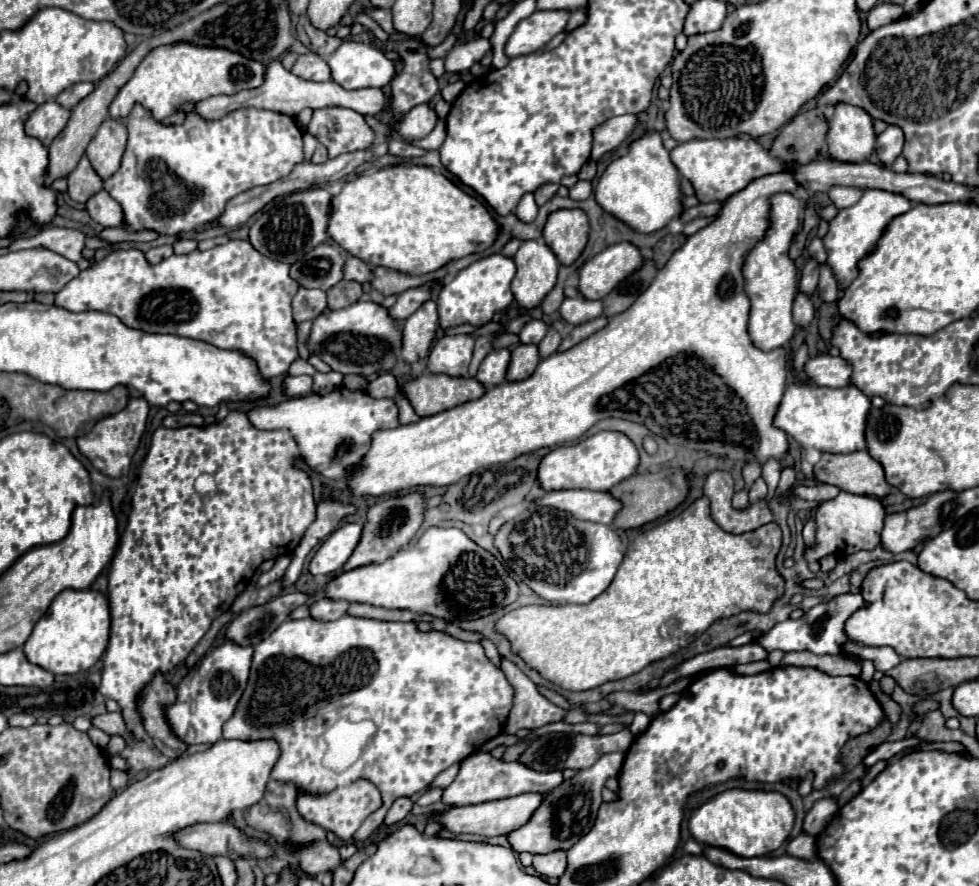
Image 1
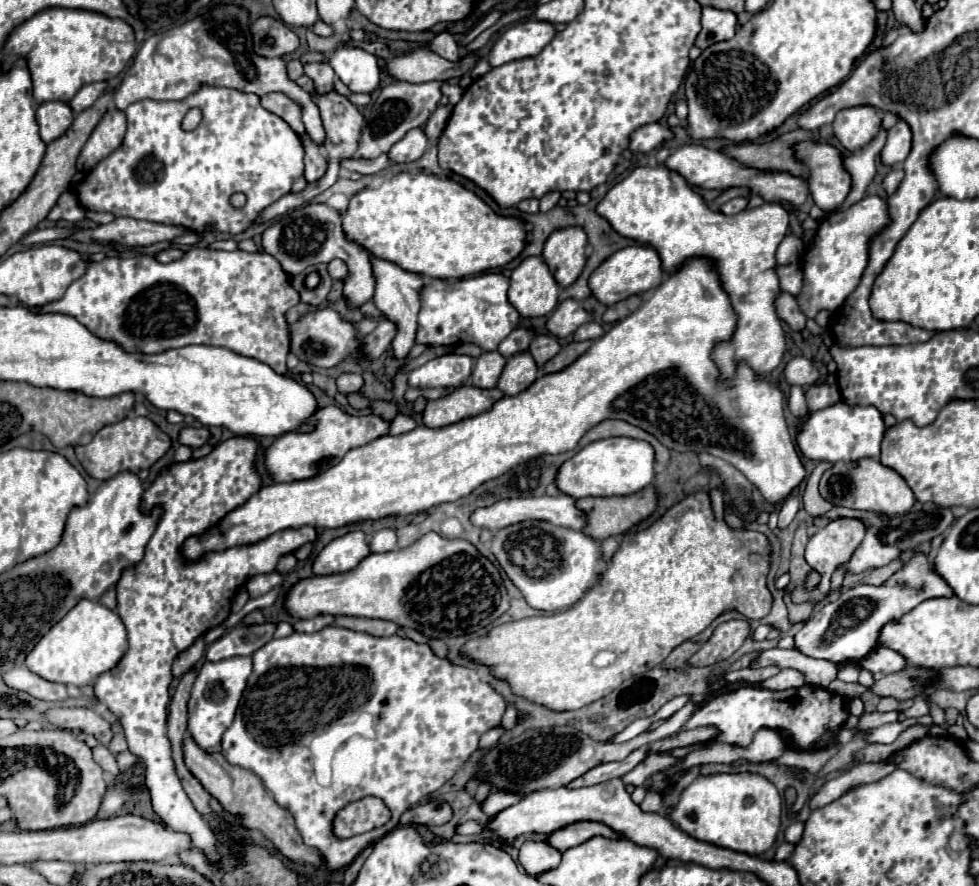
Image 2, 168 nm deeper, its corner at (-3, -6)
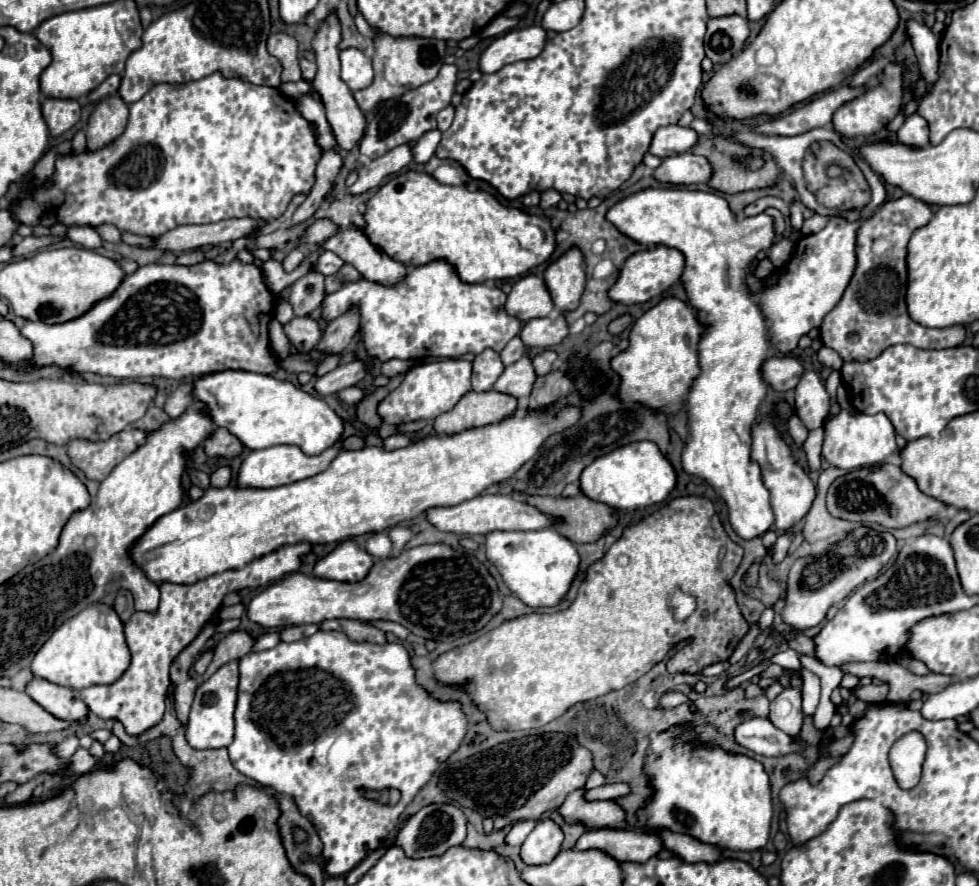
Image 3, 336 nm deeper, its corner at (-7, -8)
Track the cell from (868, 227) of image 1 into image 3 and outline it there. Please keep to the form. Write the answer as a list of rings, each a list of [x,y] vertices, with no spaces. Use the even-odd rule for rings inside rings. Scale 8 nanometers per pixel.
[[[831,217],[825,229],[797,241],[793,259],[779,271],[777,287],[763,287],[757,295],[763,315],[771,321],[771,339],[779,351],[793,351],[799,337],[819,327],[823,317],[843,297],[857,267],[855,247],[859,227],[861,221]]]

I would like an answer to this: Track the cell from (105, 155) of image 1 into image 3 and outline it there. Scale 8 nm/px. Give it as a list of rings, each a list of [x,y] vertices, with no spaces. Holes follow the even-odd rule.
[[[105,97],[101,99],[87,125],[87,151],[99,151],[105,145],[109,145],[113,139],[117,139],[127,125],[129,107],[123,103],[121,97]]]

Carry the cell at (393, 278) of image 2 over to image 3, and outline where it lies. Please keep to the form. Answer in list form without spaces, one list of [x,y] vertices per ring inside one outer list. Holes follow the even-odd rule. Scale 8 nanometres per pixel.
[[[345,229],[335,239],[329,239],[323,249],[337,253],[345,263],[351,263],[363,279],[391,287],[407,277],[407,267],[369,243],[361,229]]]

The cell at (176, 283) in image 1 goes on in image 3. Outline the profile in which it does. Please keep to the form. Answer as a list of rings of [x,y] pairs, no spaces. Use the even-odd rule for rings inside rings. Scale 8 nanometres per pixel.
[[[205,259],[191,267],[163,263],[143,265],[135,273],[125,275],[121,285],[109,297],[95,301],[95,305],[77,319],[55,325],[29,321],[21,331],[35,343],[35,359],[39,359],[39,367],[79,367],[79,371],[113,375],[119,379],[149,375],[193,379],[223,369],[245,369],[255,373],[279,371],[279,361],[269,347],[269,321],[273,317],[275,295],[267,287],[261,267],[239,259],[233,259],[227,265]]]

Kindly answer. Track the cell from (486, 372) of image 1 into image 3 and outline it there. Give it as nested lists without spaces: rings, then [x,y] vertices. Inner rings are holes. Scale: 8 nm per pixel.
[[[485,349],[473,361],[473,377],[471,377],[473,389],[475,391],[489,391],[489,389],[493,389],[495,381],[503,373],[503,369],[505,369],[505,365],[501,363],[499,353],[493,351],[493,349]]]

